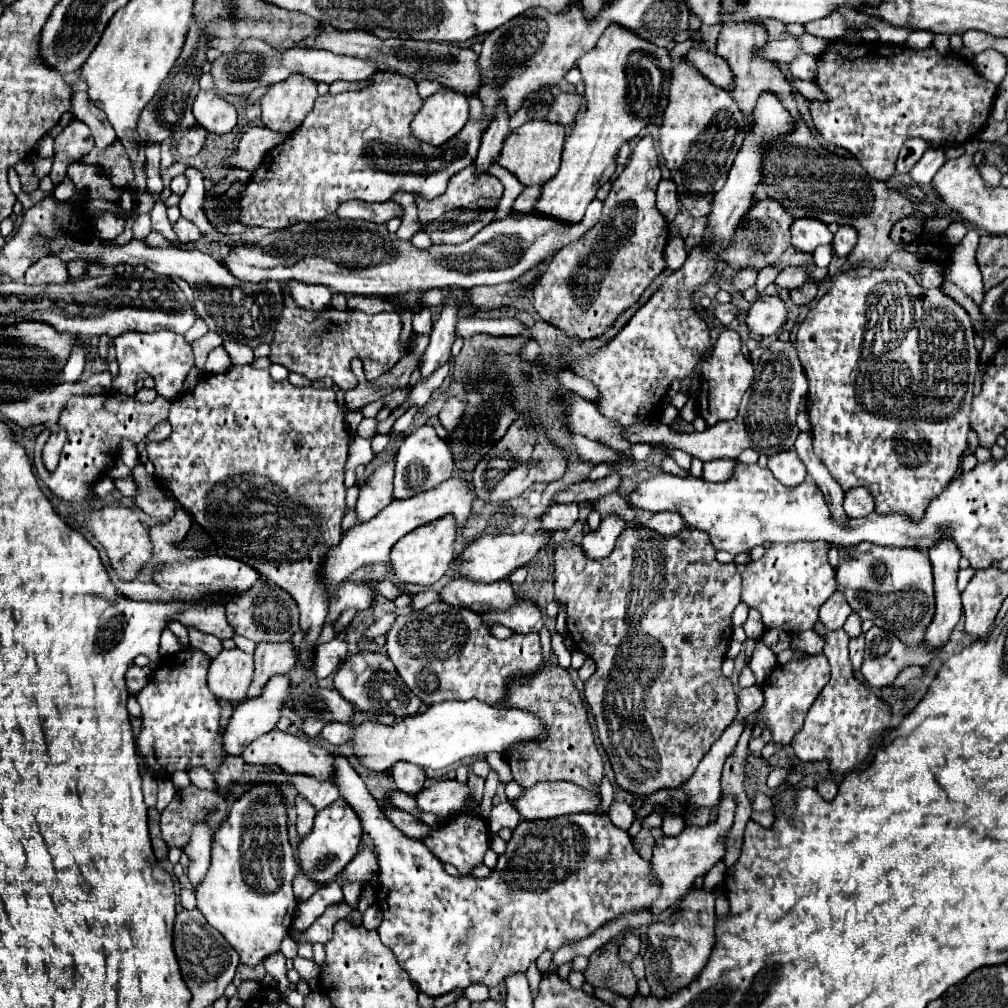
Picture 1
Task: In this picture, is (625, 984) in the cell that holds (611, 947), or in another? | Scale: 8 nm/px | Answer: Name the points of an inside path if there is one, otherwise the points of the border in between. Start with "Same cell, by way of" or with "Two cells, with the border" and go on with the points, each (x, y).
Same cell, by way of (622, 973)

